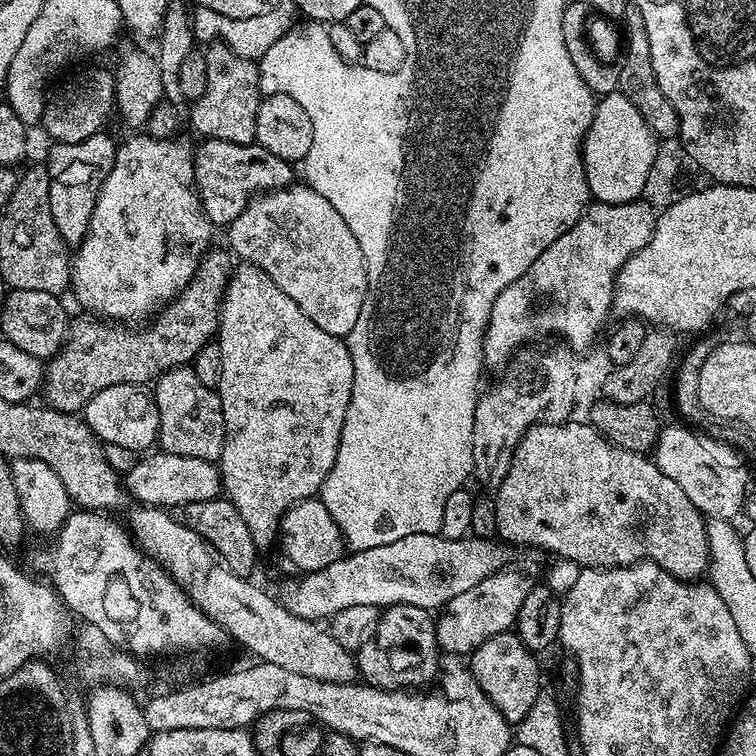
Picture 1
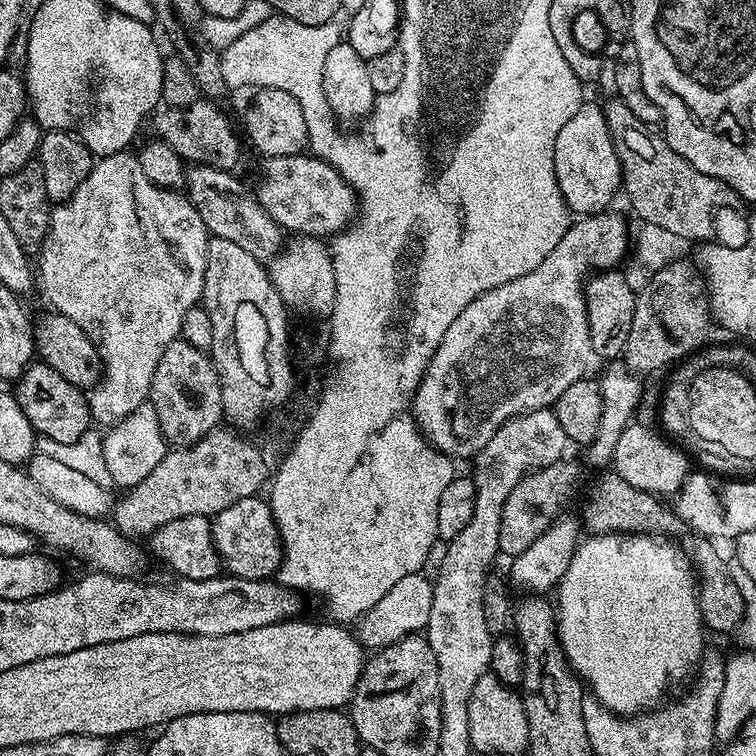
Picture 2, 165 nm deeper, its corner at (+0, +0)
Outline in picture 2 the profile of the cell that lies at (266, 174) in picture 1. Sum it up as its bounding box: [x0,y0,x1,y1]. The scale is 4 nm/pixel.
[254,154,358,238]

